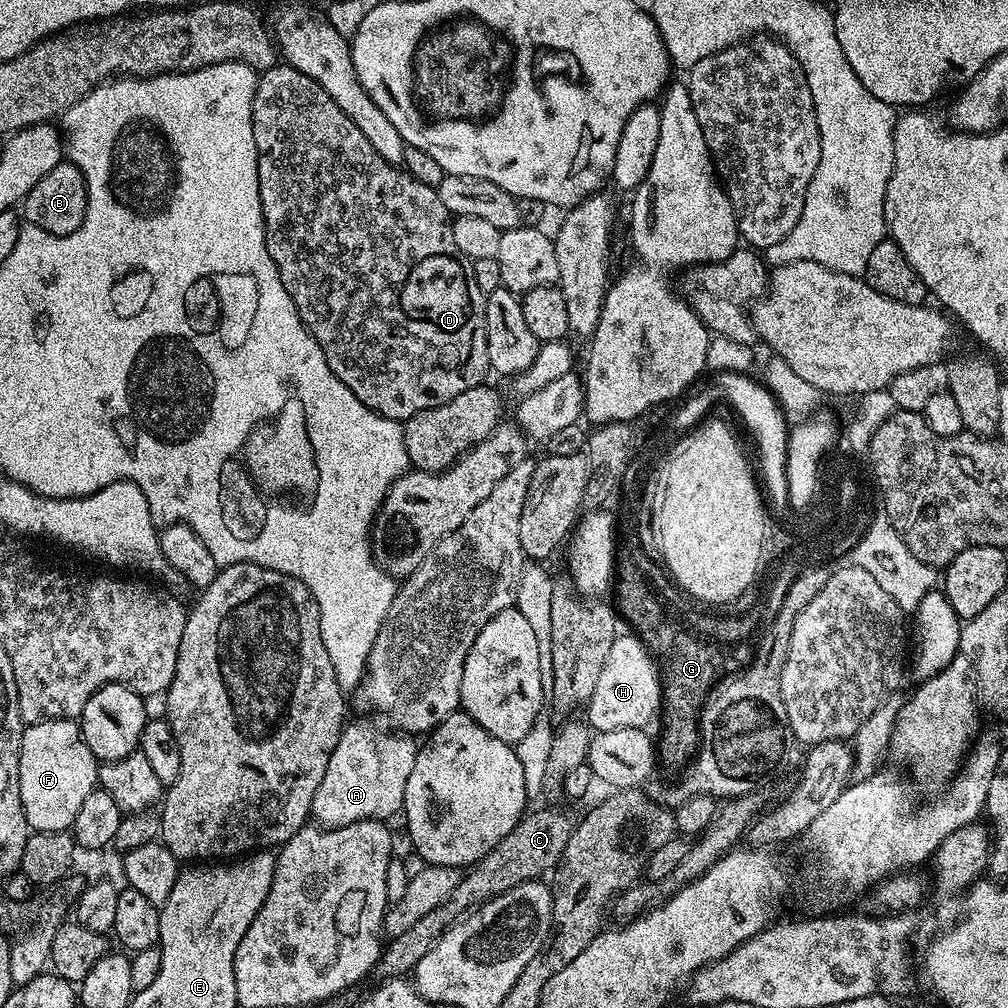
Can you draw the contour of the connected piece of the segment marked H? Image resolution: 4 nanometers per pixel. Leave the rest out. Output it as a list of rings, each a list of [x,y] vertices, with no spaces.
[[[635,634],[617,635],[614,646],[610,650],[610,658],[602,670],[602,678],[598,678],[596,692],[586,705],[587,723],[596,732],[609,732],[610,730],[622,730],[623,728],[647,729],[652,715],[659,713],[662,708],[662,673],[655,660],[652,659],[644,643]]]

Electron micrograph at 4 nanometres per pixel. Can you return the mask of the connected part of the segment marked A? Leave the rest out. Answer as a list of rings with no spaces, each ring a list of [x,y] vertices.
[[[345,723],[312,803],[311,819],[321,829],[341,828],[363,820],[384,822],[387,816],[403,809],[406,782],[410,782],[414,771],[418,744],[411,735],[391,731],[383,732],[372,724]]]

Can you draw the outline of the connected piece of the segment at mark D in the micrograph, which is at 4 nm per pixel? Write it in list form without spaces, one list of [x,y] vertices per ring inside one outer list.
[[[280,62],[276,67],[259,73],[252,103],[252,125],[258,158],[258,194],[264,219],[266,250],[270,250],[270,258],[274,258],[282,286],[286,286],[298,310],[302,327],[308,331],[309,336],[316,339],[318,346],[322,346],[322,354],[326,354],[326,362],[330,362],[330,370],[338,374],[340,383],[346,385],[364,407],[385,416],[389,422],[406,421],[422,410],[442,406],[450,402],[450,398],[458,398],[458,394],[485,383],[489,379],[487,376],[490,376],[484,309],[486,293],[478,290],[478,282],[474,282],[472,261],[454,243],[450,213],[446,206],[442,206],[436,189],[418,182],[403,167],[386,162],[386,158],[382,158],[382,154],[370,146],[362,130],[358,130],[358,126],[354,126],[354,122],[342,114],[338,102],[326,94],[320,83],[289,64]]]

